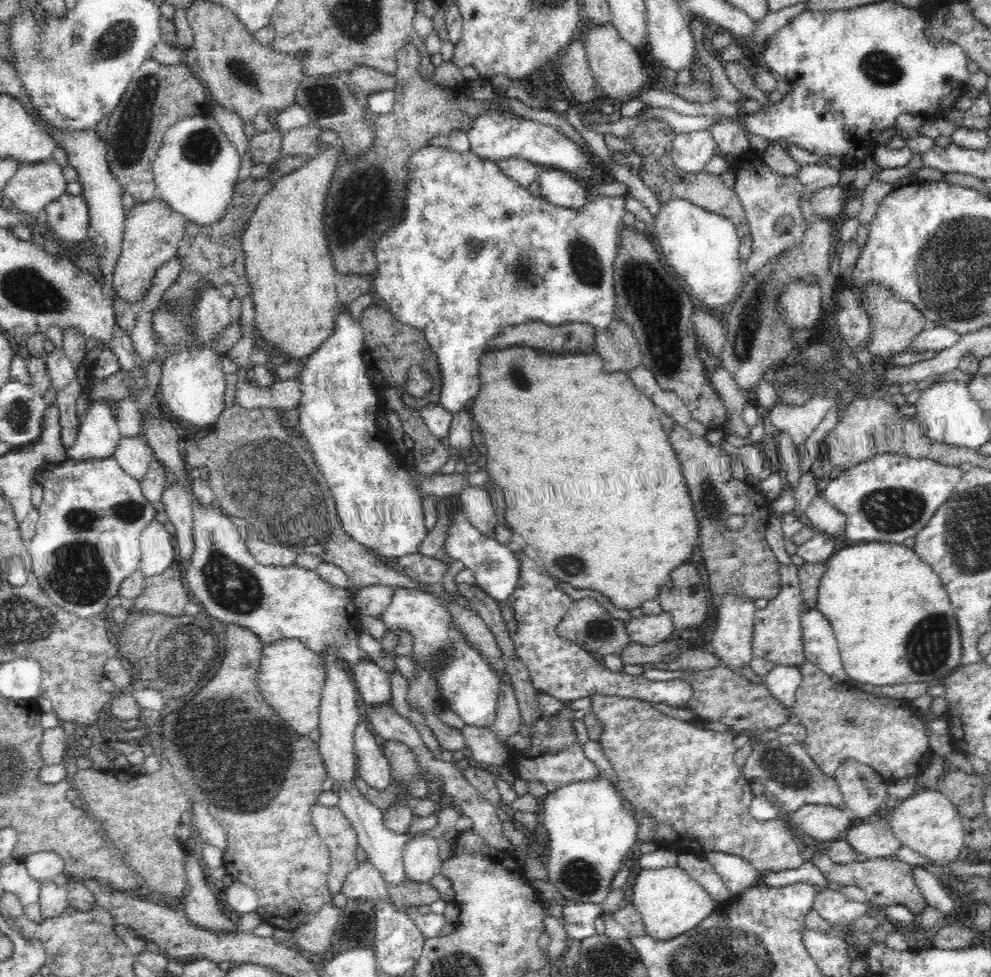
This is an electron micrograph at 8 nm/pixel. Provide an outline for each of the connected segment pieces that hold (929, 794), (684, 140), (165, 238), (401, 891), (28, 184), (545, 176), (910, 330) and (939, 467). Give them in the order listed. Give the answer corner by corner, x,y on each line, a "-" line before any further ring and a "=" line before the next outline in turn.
938,790
918,791
908,798
896,803
892,812
890,828
894,835
900,839
902,845
911,850
916,850
924,858
932,860
936,866
946,866
948,862
954,862
965,844
965,832
961,816
956,805
=
710,130
678,132
673,136
671,155
680,172
703,172
712,156
718,154
716,141
=
158,197
145,203
135,203
125,212
123,245
113,276
116,296
128,303
141,303
146,298
156,271
176,257
180,241
184,238
186,221
184,216
174,212
=
406,881
402,885
388,885
388,894
396,906
418,907
431,906
440,900
440,892
429,882
418,883
=
43,161
36,163
24,163
20,169
8,180
3,188
3,198
12,201
17,210
27,212
30,215
38,214
44,210
45,206
60,198
66,192
66,180
62,175
62,167
53,161
=
541,168
537,180
541,197
556,206
579,207
590,194
586,183
565,171
=
866,281
861,286
861,302
871,328
867,349
871,356
881,357
883,360
908,352
912,338
934,325
907,299
900,299
891,287
886,287
878,281
=
881,451
866,462
854,463
834,479
826,478
820,495
846,515
843,535
848,540
902,543
928,524
939,506
948,501
962,476
962,469
950,463
910,456
902,451

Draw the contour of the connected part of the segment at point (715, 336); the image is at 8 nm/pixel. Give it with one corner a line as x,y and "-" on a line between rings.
700,310
700,314
694,314
692,325
694,325
698,347
705,346
710,355
718,355
718,360
721,360
722,348
726,346
726,330
722,328
722,322
712,314

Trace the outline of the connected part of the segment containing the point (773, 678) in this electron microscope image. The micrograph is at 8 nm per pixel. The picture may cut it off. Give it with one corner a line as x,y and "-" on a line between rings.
776,665
764,676
768,690
784,705
792,707
795,702
796,688
802,680
799,667

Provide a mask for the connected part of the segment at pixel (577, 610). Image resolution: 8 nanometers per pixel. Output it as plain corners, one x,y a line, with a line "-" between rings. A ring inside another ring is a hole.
585,597
569,604
565,611
564,618
557,623
557,635
562,641
572,642
580,645
588,652
598,652
598,654
620,654
631,643
628,637
625,622
616,619
606,611
596,599

